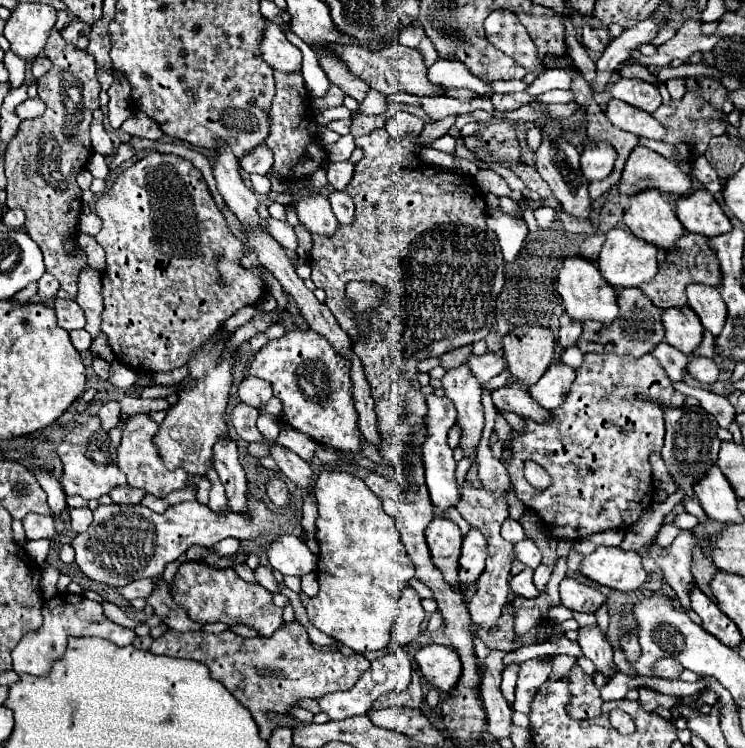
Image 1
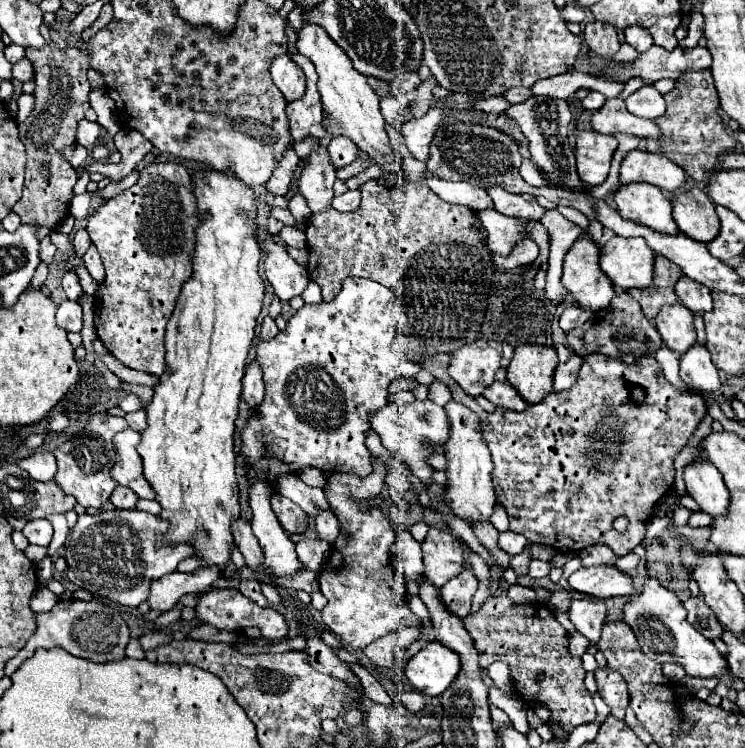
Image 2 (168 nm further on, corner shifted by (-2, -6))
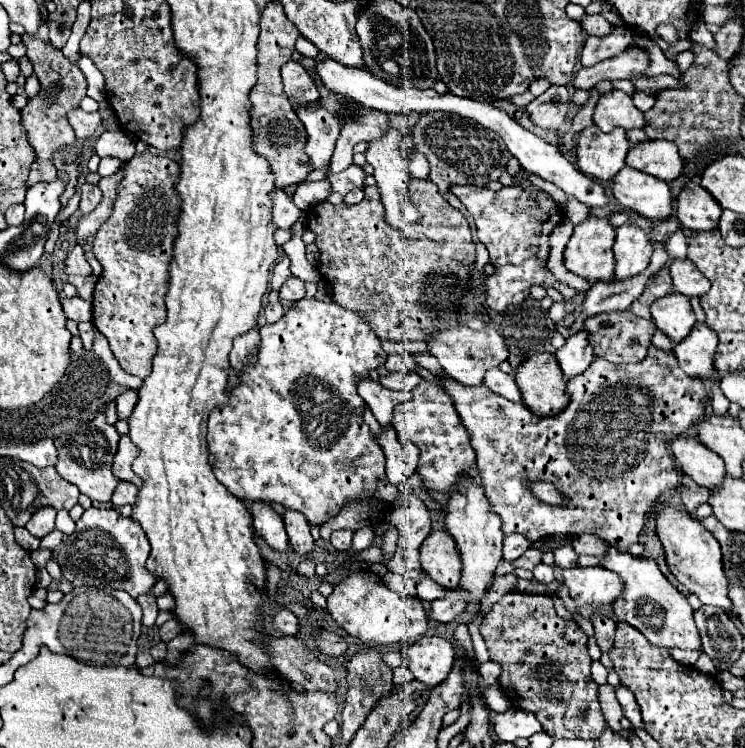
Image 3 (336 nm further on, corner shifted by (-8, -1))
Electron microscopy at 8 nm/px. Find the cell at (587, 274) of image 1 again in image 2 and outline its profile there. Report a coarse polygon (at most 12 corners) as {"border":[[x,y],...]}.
{"border":[[586,235],[564,257],[562,285],[586,311],[616,295]]}

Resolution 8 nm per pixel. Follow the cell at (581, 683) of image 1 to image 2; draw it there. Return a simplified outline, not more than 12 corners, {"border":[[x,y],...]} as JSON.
{"border":[[490,597],[464,617],[480,665],[568,731],[594,721],[582,661],[548,605]]}

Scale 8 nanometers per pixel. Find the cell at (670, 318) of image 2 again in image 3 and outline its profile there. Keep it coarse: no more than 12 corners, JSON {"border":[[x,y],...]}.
{"border":[[670,292],[652,304],[652,322],[672,342],[696,324],[688,298]]}

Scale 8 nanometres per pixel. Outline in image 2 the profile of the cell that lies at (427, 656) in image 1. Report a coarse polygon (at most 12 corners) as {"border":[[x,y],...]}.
{"border":[[438,641],[406,665],[408,681],[440,697],[460,657]]}

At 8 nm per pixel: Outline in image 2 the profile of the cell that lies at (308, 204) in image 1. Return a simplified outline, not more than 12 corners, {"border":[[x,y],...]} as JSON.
{"border":[[318,145],[298,183],[312,213],[332,205],[336,169]]}

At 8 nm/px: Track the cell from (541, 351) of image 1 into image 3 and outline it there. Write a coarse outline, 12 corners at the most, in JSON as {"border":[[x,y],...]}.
{"border":[[532,354],[516,368],[524,406],[556,416],[570,402],[554,354]]}

